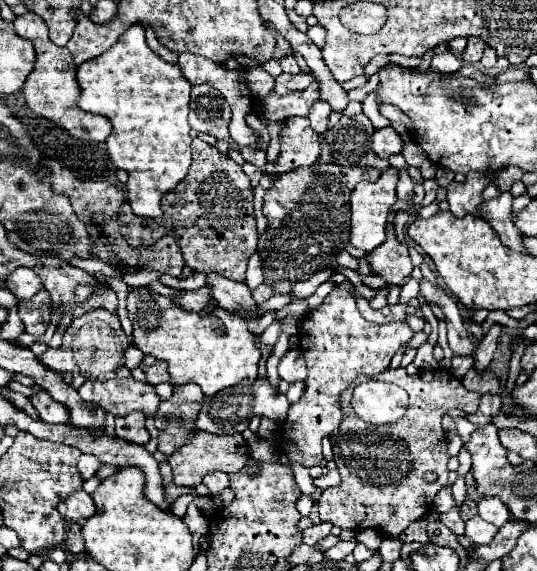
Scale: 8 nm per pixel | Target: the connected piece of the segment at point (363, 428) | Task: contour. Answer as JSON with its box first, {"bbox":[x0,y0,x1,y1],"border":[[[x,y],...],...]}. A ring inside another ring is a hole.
{"bbox":[318,367,480,537],"border":[[[402,367],[400,369],[386,369],[380,373],[380,381],[396,383],[410,395],[408,411],[398,423],[386,427],[374,427],[358,415],[354,415],[352,407],[344,407],[344,419],[340,429],[330,437],[334,449],[334,461],[342,475],[342,483],[338,487],[324,489],[318,505],[320,505],[320,519],[330,521],[340,529],[376,529],[386,537],[398,537],[412,521],[418,521],[426,515],[432,507],[434,495],[448,485],[448,451],[446,451],[446,435],[442,429],[442,417],[448,411],[458,408],[466,414],[474,414],[480,405],[480,393],[468,391],[458,377],[454,377],[448,369],[420,369],[416,375],[408,375]],[[426,473],[436,473],[438,479],[434,483],[424,481]]]}

